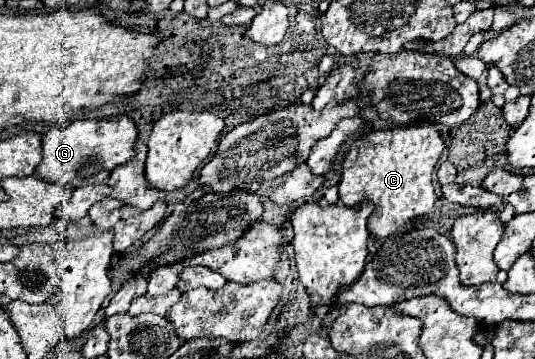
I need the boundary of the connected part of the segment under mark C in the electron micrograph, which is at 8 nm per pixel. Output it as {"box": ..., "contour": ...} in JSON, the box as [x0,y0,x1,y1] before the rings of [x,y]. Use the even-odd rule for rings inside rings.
{"box":[340,126,444,238],"contour":[[[406,126],[360,136],[350,146],[342,164],[340,202],[354,206],[370,198],[376,210],[368,218],[368,230],[374,238],[388,238],[412,218],[424,216],[434,208],[432,174],[442,150],[444,140],[434,126]]]}

